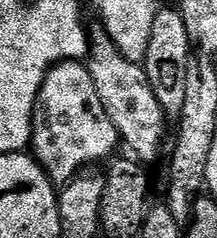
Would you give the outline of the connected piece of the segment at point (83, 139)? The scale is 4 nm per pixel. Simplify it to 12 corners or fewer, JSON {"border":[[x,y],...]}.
{"border":[[80,60],[44,77],[31,149],[53,179],[122,139]]}

